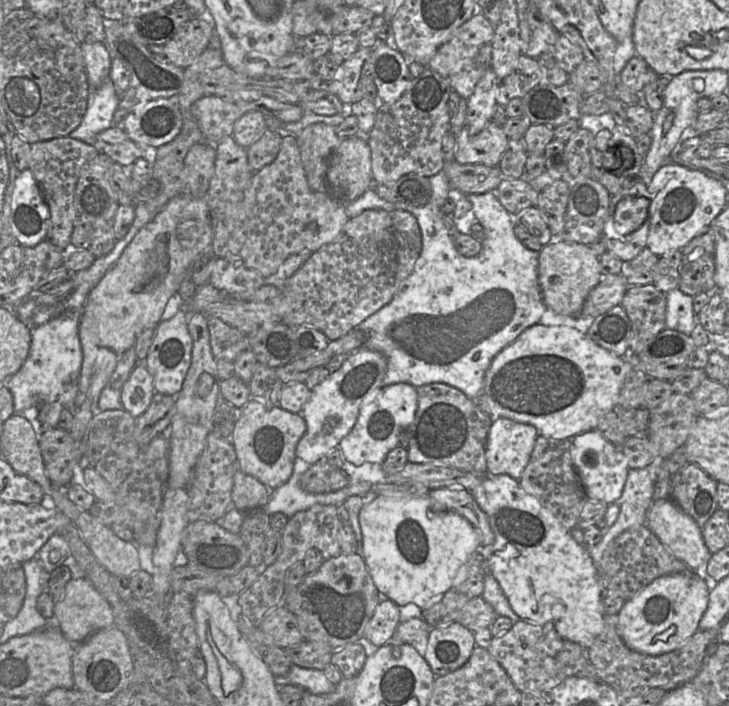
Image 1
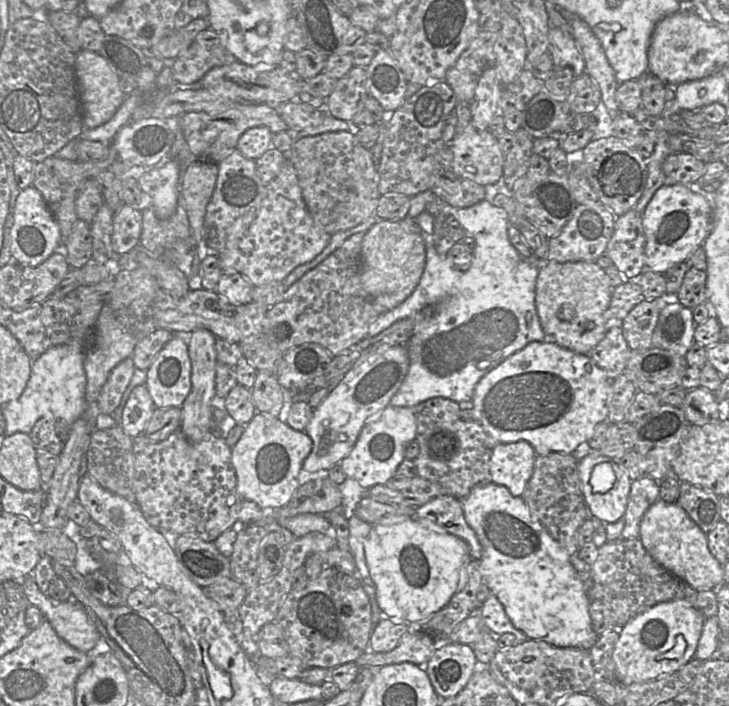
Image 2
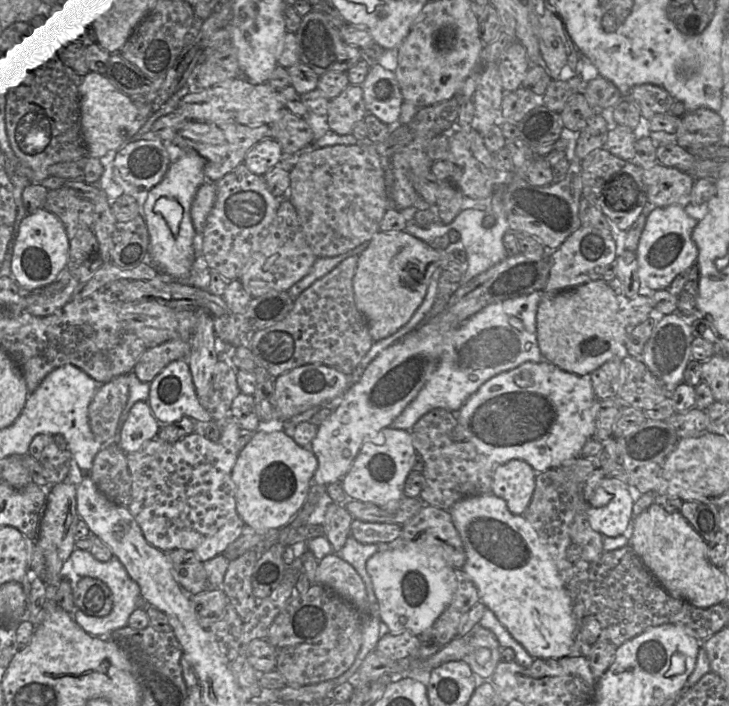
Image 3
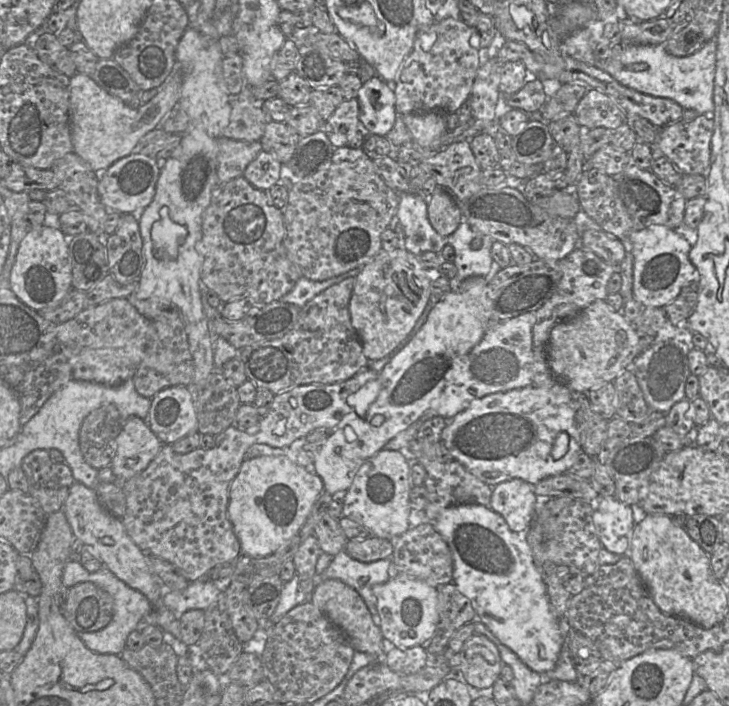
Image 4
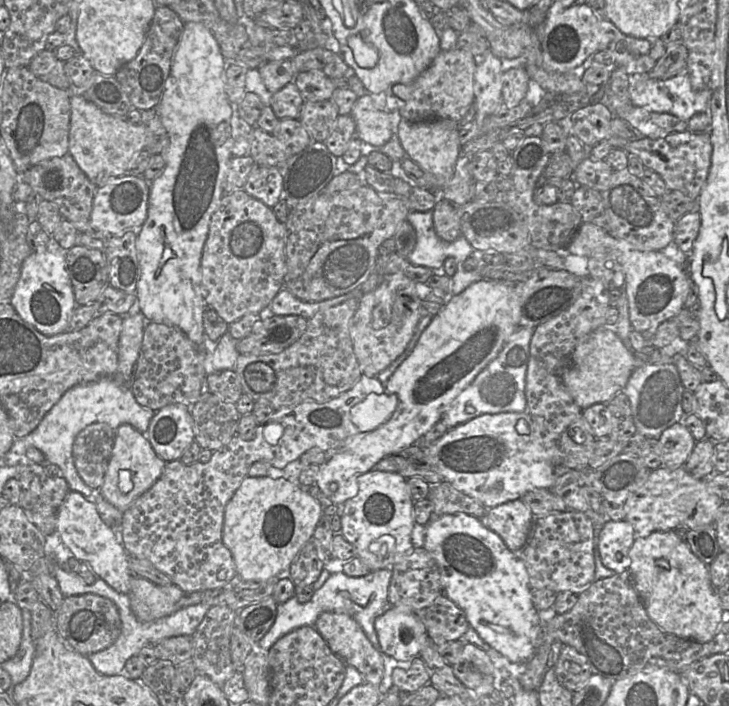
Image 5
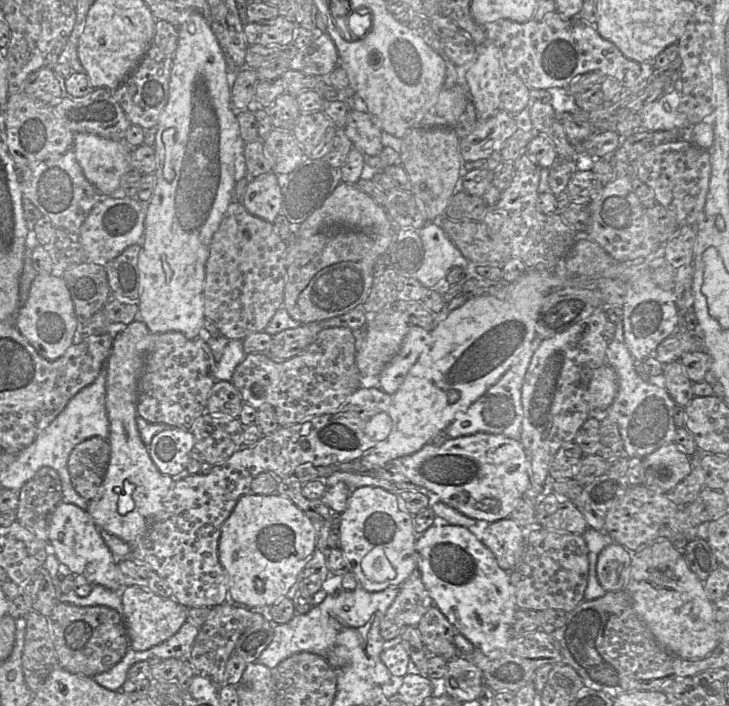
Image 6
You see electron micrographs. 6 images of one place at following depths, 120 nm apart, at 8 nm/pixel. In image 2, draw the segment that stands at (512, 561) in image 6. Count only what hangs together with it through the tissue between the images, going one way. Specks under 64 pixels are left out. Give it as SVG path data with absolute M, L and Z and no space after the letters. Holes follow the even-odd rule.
M527 441L495 444L490 457L492 482L506 487L513 496L522 497L533 474L536 456Z

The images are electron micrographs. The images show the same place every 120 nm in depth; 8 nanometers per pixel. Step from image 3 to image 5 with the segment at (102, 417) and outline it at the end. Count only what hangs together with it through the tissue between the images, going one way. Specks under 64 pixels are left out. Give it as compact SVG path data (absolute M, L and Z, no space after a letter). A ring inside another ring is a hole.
M106 423L88 426L76 437L72 456L75 468L93 490L99 490L104 482L116 438L116 430Z

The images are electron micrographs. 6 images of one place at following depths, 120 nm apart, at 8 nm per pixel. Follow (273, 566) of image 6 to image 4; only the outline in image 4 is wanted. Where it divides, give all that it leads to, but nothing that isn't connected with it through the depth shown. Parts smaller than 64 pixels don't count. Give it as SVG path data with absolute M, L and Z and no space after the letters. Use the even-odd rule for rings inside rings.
M262 455L245 459L229 489L228 517L241 546L242 555L262 558L275 553L291 541L306 522L311 509L323 492L321 478L286 455Z

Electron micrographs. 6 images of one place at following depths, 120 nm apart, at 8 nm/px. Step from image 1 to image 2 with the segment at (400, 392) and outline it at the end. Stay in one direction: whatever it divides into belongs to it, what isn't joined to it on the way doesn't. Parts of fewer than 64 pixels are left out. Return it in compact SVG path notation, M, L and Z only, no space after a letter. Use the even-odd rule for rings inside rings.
M389 405L362 428L352 450L341 461L346 477L356 480L362 487L371 487L384 484L395 475L399 464L406 458L405 448L416 436L416 418L414 408Z

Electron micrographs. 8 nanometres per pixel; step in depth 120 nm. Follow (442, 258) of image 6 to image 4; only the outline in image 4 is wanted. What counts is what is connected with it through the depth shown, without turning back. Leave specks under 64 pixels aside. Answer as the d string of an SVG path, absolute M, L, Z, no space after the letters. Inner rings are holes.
M399 193L399 205L394 223L398 223L403 229L404 248L416 256L420 256L428 251L442 252L446 245L452 246L451 244L445 244L451 235L442 236L434 230L428 219L427 202L415 193Z

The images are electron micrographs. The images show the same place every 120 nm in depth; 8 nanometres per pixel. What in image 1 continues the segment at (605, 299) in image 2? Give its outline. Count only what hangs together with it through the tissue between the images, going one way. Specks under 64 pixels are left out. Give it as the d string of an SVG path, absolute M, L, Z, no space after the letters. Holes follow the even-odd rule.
M556 241L542 246L538 257L538 281L543 302L558 315L577 316L589 294L602 277L599 259L587 245Z

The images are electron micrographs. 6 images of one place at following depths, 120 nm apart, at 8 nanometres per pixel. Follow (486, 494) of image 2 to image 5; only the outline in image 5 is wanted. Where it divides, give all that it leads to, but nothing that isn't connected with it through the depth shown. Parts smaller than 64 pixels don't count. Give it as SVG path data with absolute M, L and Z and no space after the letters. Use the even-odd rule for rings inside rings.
M466 513L442 515L438 521L424 526L423 547L435 561L443 594L464 611L469 626L486 644L511 662L527 662L541 644L542 622L532 603L532 589L521 551L510 551L503 540L484 526L479 518Z

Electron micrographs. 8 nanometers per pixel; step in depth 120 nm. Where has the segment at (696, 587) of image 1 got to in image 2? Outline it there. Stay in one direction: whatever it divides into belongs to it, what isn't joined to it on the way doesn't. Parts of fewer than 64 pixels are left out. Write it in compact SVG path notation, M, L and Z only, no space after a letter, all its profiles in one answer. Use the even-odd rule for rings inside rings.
M685 600L661 602L619 628L612 659L621 683L654 680L671 674L695 657L704 615Z

